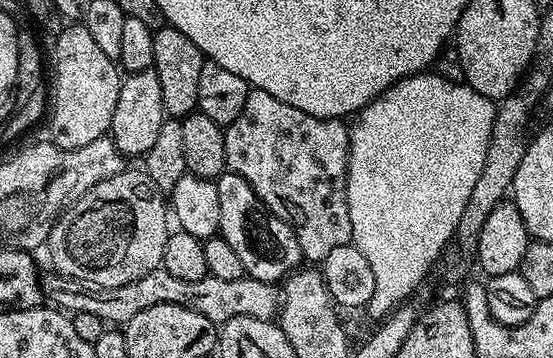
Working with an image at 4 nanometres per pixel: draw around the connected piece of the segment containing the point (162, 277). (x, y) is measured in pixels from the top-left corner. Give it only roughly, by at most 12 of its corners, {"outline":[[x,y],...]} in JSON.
{"outline":[[161,266],[136,288],[60,292],[68,314],[123,326],[177,304],[219,326],[272,320],[282,292],[247,274],[182,282]]}

